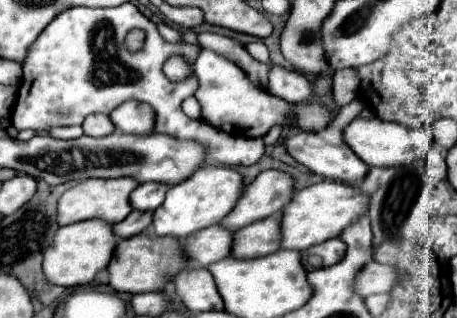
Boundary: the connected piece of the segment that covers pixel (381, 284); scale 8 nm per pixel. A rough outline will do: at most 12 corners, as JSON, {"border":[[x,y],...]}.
{"border":[[370,261],[354,277],[354,293],[388,293],[398,275]]}

